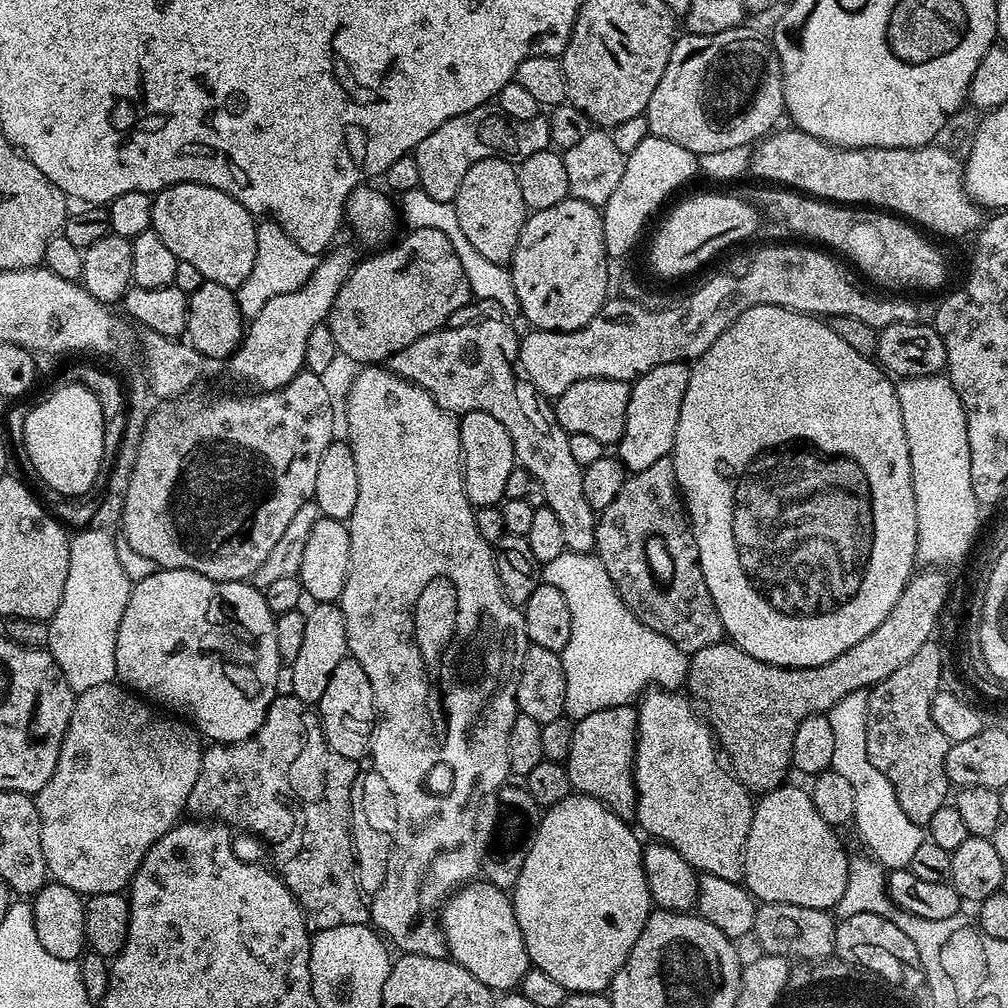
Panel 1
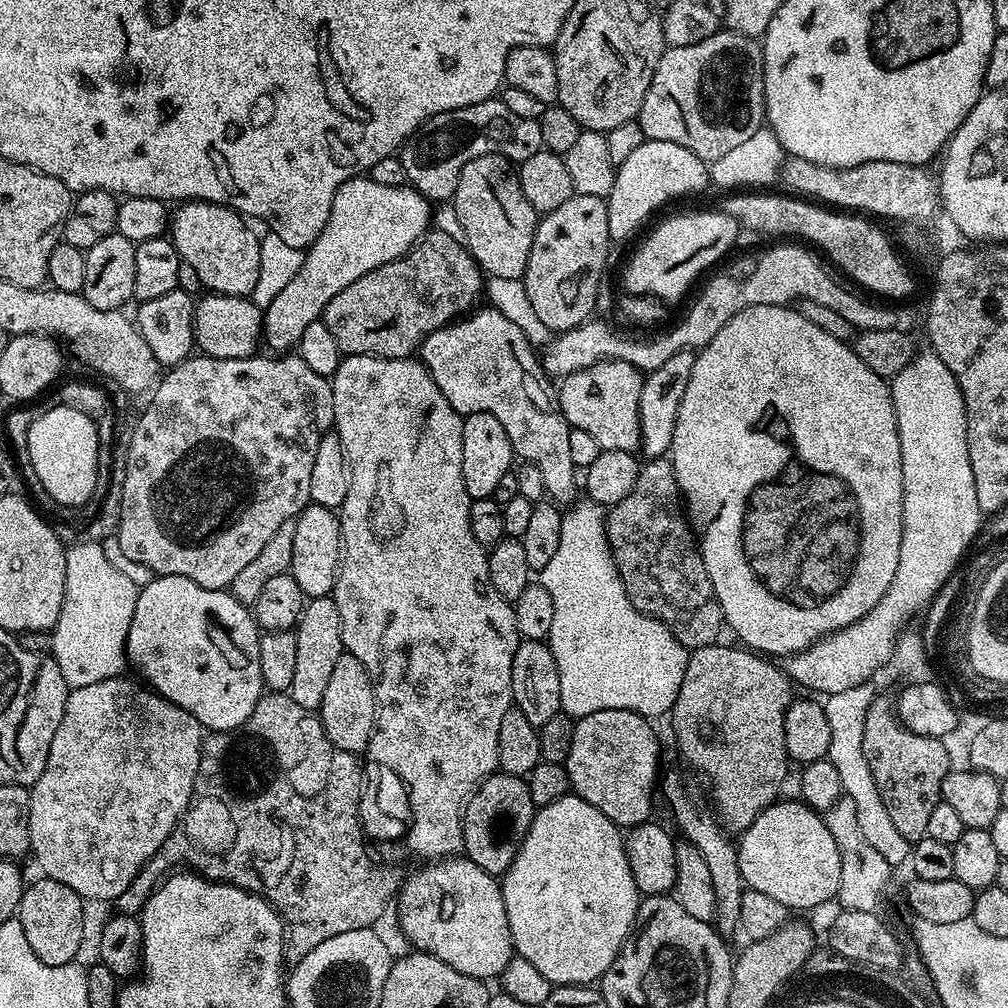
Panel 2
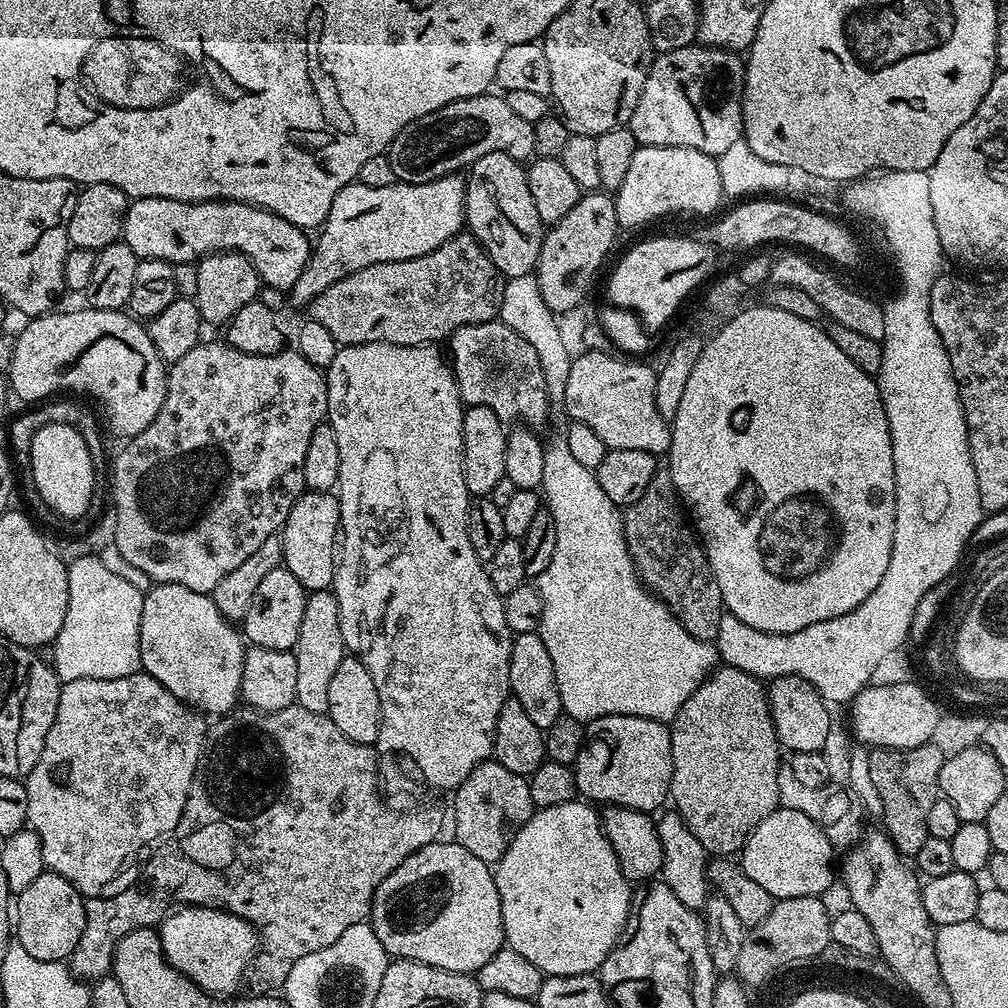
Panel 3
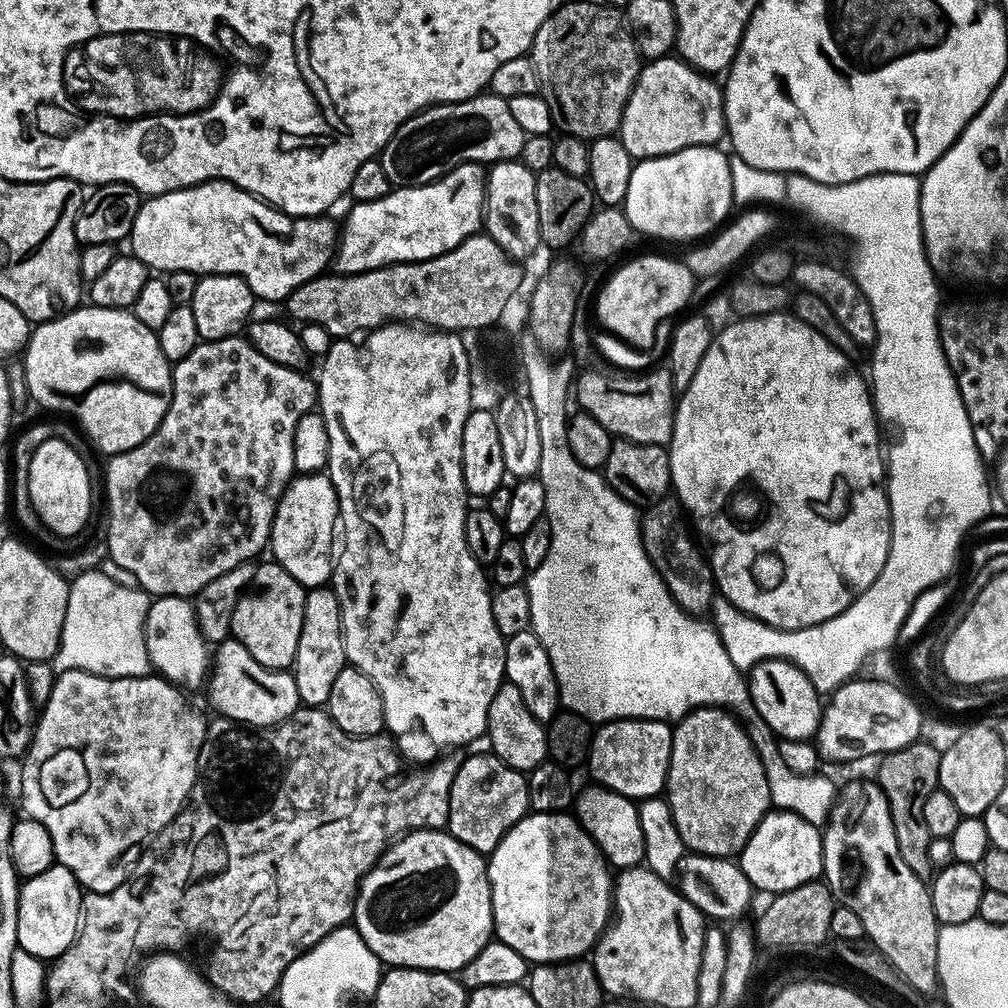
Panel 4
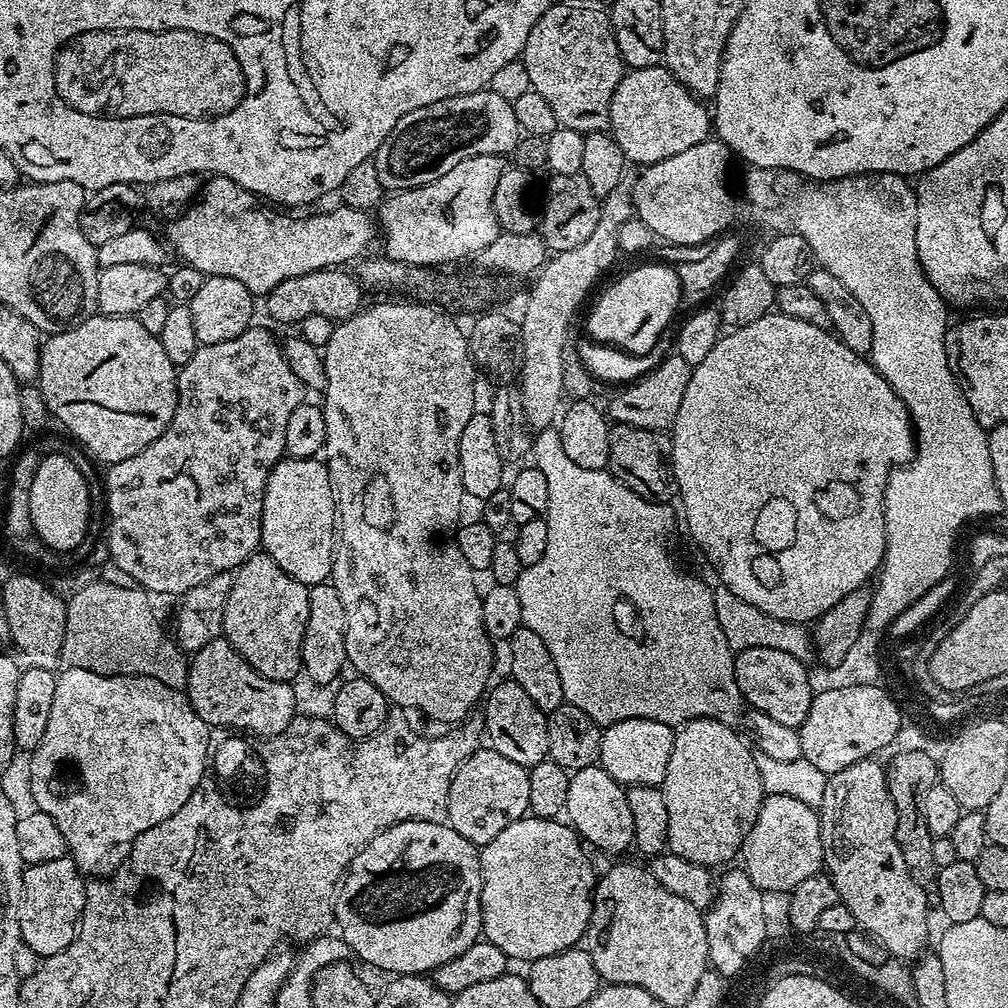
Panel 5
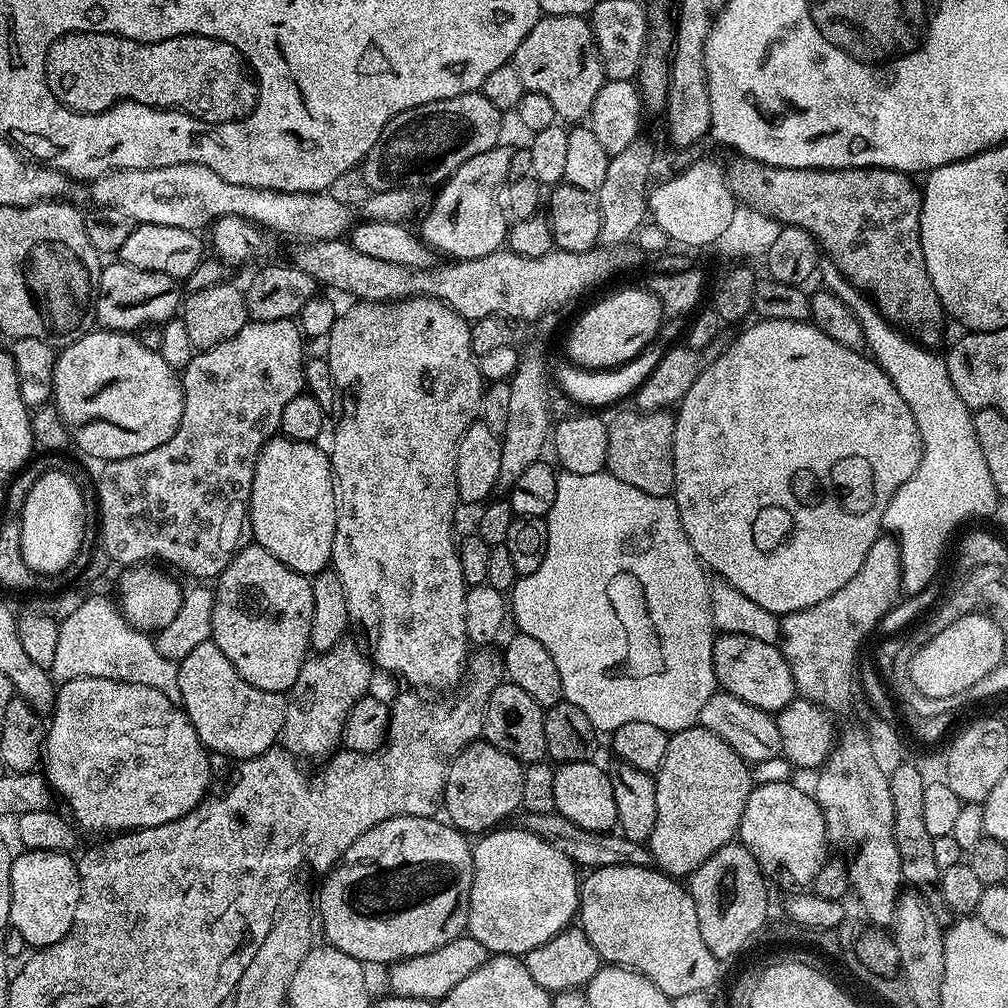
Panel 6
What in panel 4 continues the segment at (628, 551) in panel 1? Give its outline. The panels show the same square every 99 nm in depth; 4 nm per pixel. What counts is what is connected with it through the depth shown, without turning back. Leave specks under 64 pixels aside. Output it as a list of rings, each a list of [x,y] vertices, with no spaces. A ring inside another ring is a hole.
[[[675,498],[657,500],[649,503],[646,511],[640,521],[640,537],[650,562],[660,571],[661,578],[678,604],[692,615],[703,617],[711,609],[712,600],[718,595],[718,589],[716,580],[712,577],[711,563],[706,559],[705,553],[704,556],[700,553],[699,546],[692,541],[693,533],[682,515],[680,501]]]

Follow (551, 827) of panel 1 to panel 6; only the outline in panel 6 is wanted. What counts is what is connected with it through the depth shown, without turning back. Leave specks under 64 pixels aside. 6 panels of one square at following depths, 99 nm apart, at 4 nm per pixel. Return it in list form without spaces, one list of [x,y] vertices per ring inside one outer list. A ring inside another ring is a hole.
[[[500,826],[479,837],[472,850],[472,885],[468,895],[467,935],[478,938],[489,954],[523,957],[525,952],[550,942],[554,934],[569,927],[580,911],[580,881],[577,865],[562,850],[550,846],[523,826]]]

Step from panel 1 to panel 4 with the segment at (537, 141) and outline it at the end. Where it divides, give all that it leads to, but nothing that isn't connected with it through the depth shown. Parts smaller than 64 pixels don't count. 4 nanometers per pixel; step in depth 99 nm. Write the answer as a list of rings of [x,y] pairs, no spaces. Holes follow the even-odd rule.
[[[481,94],[453,104],[434,104],[417,112],[386,142],[379,154],[382,170],[393,186],[409,188],[428,184],[460,164],[491,166],[498,160],[515,160],[524,145],[524,131],[501,96]]]

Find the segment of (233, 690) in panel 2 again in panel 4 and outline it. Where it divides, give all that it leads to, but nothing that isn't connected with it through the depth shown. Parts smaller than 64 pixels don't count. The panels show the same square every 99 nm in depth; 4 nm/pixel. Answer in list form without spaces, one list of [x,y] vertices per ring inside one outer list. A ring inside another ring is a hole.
[[[157,596],[149,603],[144,627],[146,654],[153,669],[181,690],[196,688],[210,675],[210,645],[196,621],[196,609],[187,596]]]

